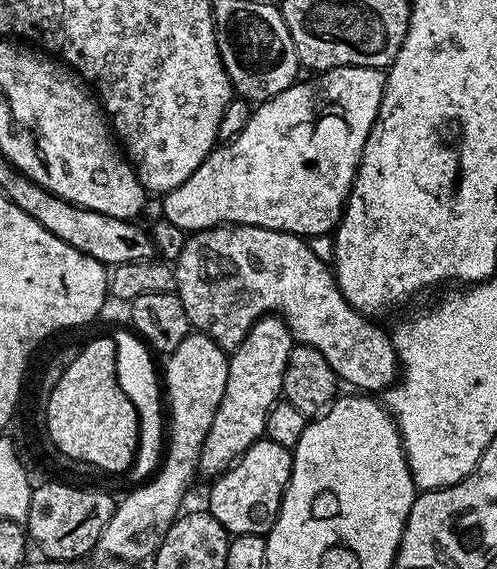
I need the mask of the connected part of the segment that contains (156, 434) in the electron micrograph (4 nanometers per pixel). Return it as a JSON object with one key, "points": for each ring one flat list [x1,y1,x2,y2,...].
{"points":[[132,331,116,333,117,341,117,386,123,389,125,396,131,398,137,421,137,443,133,466,127,476,133,482,144,482,156,473,163,459,163,388,159,383,159,372,153,369,154,357,144,340]]}

